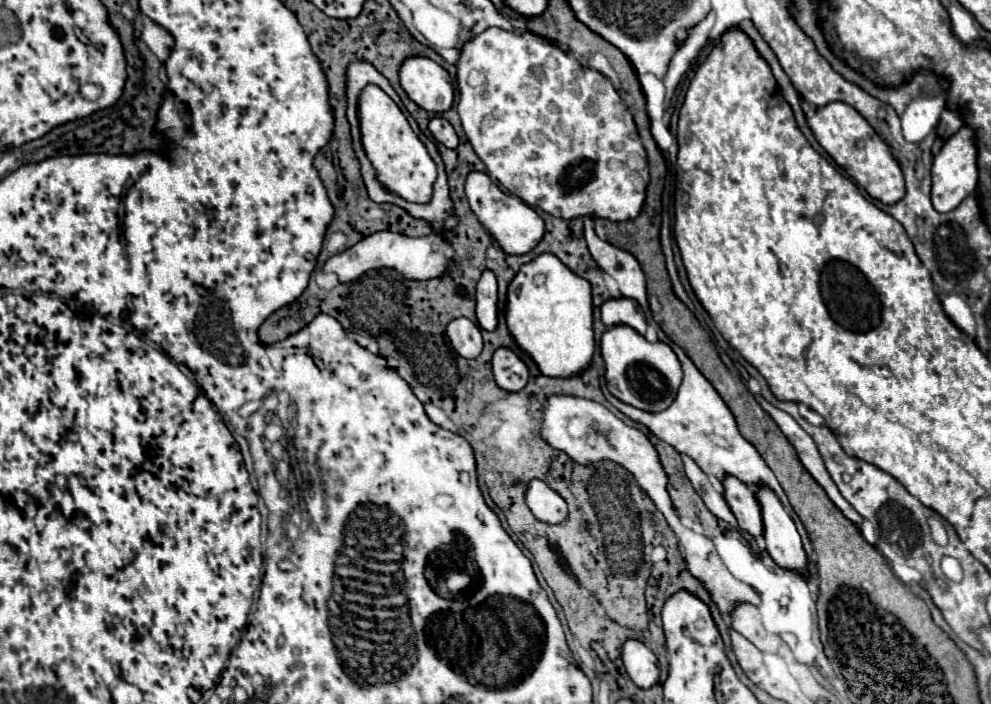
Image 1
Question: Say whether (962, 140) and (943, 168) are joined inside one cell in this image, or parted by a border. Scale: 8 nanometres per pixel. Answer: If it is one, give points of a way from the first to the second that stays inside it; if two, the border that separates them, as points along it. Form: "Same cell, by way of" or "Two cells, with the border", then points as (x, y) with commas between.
Same cell, by way of (949, 152)

